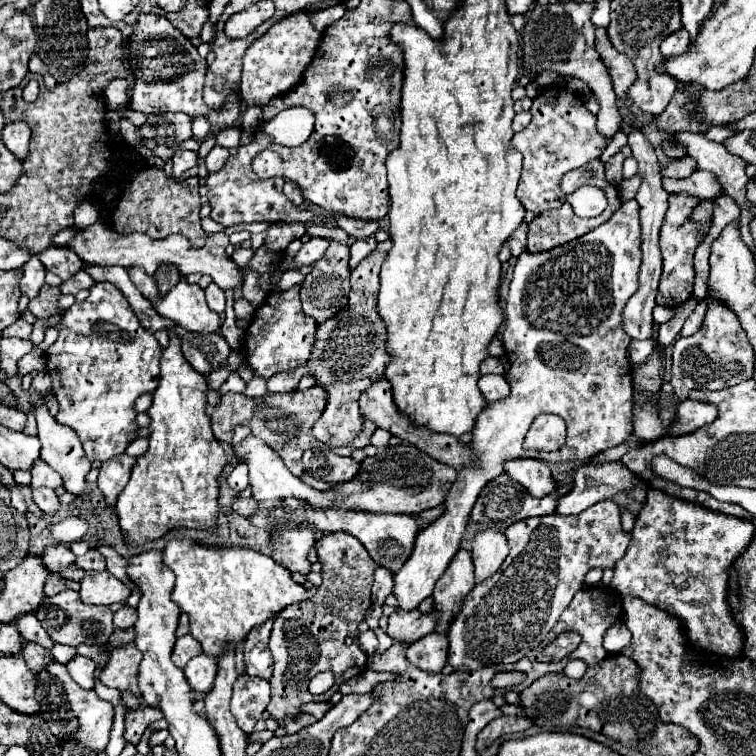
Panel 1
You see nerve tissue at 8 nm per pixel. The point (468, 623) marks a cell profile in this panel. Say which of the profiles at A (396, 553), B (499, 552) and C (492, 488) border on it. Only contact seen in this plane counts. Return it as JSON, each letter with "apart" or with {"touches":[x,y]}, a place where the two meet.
{"A":"apart","B":{"touches":[505,556]},"C":{"touches":[525,518]}}

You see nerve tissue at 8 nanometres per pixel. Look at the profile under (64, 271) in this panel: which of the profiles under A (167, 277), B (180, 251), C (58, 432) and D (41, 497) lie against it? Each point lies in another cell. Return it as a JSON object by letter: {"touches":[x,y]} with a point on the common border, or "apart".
{"A":"apart","B":{"touches":[75,253]},"C":"apart","D":"apart"}

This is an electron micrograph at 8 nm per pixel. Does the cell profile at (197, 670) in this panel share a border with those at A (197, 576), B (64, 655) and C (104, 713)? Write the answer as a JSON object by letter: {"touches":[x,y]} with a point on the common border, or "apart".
{"A":{"touches":[209,653]},"B":"apart","C":"apart"}

